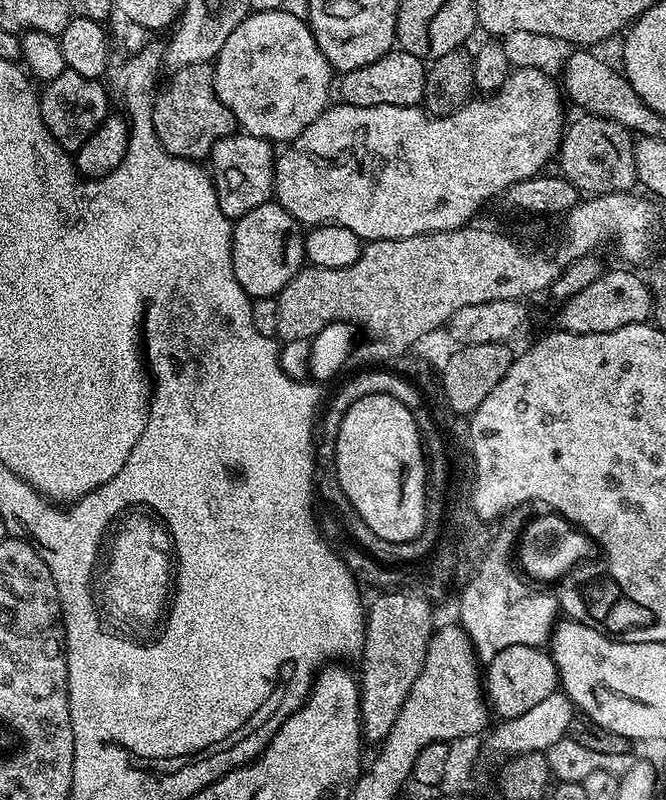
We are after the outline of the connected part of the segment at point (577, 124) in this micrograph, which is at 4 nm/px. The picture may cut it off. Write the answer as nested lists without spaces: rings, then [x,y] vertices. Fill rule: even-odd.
[[[580,114],[565,127],[560,142],[558,160],[564,163],[563,175],[581,194],[605,196],[611,192],[632,192],[638,181],[635,170],[633,141],[628,141],[629,129],[604,116]]]

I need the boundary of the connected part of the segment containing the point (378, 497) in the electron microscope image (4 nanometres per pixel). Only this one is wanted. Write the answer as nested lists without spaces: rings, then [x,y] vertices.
[[[370,394],[366,398],[358,398],[358,402],[354,402],[354,406],[350,406],[350,410],[346,410],[346,418],[342,418],[342,426],[338,430],[337,448],[336,448],[336,476],[344,491],[344,499],[354,511],[360,515],[360,520],[373,532],[375,539],[385,539],[386,542],[404,543],[410,542],[419,535],[427,520],[426,514],[426,486],[428,478],[428,461],[425,457],[424,441],[420,437],[419,428],[415,422],[416,412],[407,408],[402,402],[398,402],[398,398],[388,396],[386,394]]]

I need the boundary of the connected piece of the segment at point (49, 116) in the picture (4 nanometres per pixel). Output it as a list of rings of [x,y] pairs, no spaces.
[[[65,70],[62,74],[58,74],[58,78],[47,81],[39,89],[42,122],[65,152],[69,154],[79,152],[80,147],[110,114],[108,92],[102,85],[100,80],[82,78],[82,74]]]

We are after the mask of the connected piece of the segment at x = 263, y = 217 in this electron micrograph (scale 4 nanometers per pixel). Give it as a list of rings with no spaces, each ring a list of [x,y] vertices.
[[[278,203],[254,206],[232,225],[234,275],[251,298],[280,295],[280,291],[305,267],[304,237],[301,225]]]

